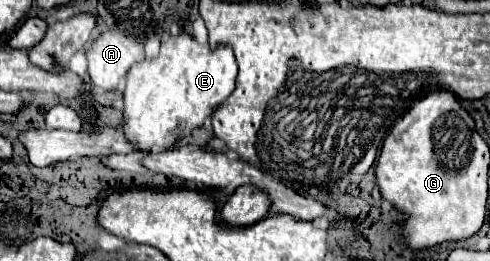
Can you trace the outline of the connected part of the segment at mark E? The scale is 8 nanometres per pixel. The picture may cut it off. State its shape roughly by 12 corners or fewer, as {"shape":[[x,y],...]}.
{"shape":[[185,31],[125,85],[127,139],[169,149],[233,93],[229,45]]}

